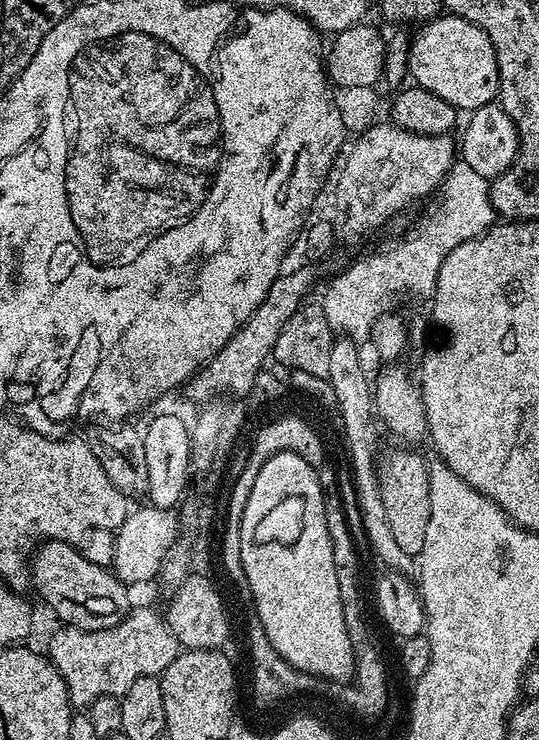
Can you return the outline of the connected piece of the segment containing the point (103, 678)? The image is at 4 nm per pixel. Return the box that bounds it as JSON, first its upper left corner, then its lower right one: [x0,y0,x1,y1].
[46,607,182,710]

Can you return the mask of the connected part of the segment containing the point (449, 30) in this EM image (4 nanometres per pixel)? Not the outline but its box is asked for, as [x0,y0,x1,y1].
[408,14,500,110]

